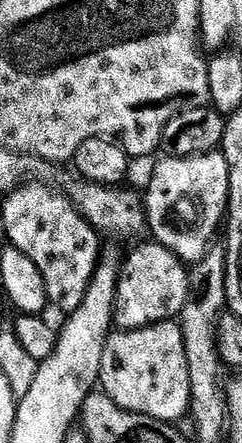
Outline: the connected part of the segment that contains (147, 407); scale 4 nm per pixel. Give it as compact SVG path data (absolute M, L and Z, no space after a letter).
M175 320L164 321L161 325L147 325L144 329L129 329L127 331L113 332L108 338L108 350L104 352L104 362L102 363L102 371L100 372L100 385L103 392L110 398L113 406L117 409L125 409L127 413L138 413L142 417L153 417L156 421L167 421L169 423L179 422L179 417L184 417L188 413L188 409L193 408L192 404L192 372L188 366L188 342L186 340L185 330L180 330L176 326Z

